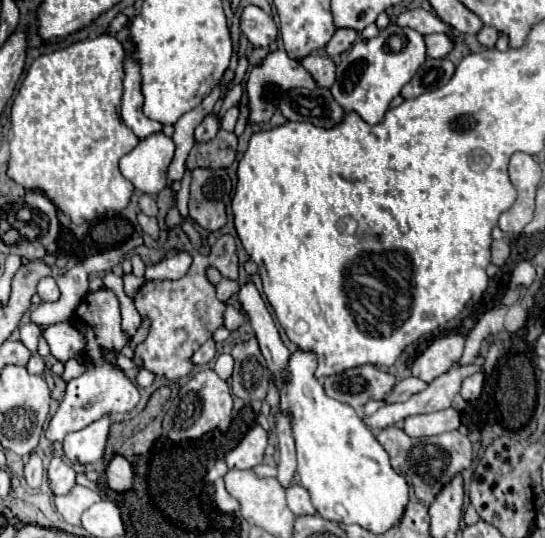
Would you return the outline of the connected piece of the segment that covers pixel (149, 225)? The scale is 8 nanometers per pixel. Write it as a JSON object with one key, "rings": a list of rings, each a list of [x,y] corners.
{"rings":[[[142,211],[138,213],[138,223],[140,223],[140,227],[142,227],[142,231],[146,233],[146,235],[150,235],[150,237],[158,237],[158,223],[156,223],[156,217],[148,217],[148,215],[144,215]]]}

